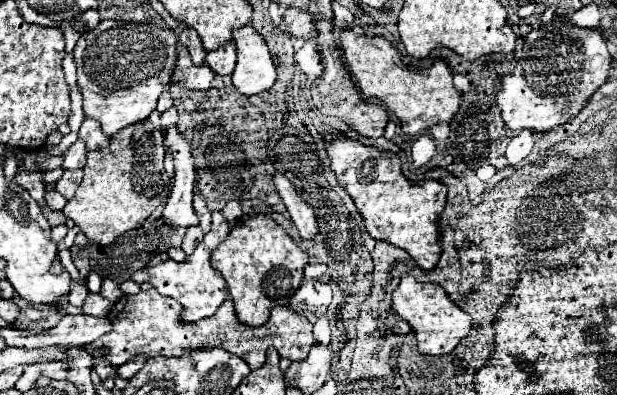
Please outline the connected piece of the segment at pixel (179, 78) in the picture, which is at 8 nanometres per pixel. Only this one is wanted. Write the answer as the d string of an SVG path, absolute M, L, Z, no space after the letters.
M185 47L179 48L177 67L173 71L173 83L183 85L189 91L207 91L211 87L213 71L207 65L193 65L189 51Z

